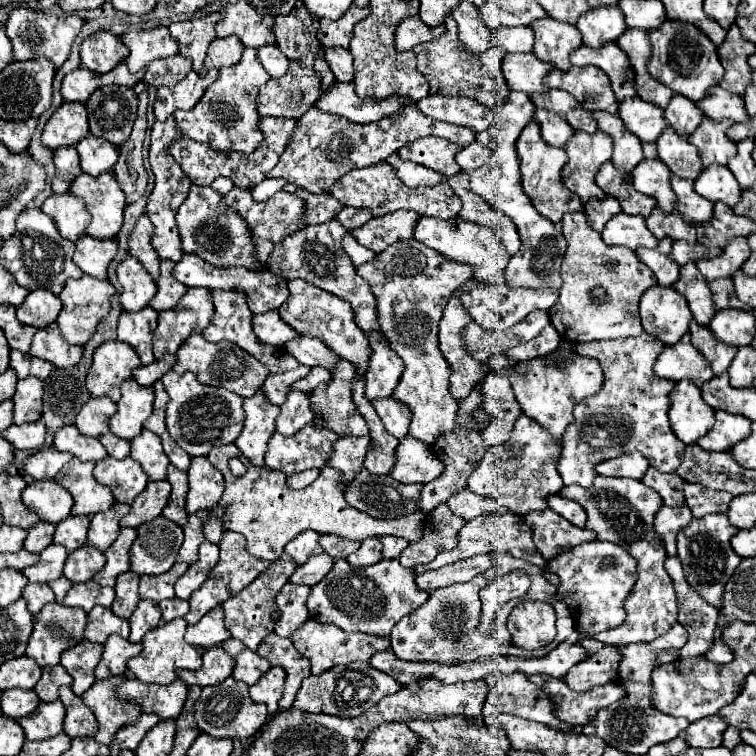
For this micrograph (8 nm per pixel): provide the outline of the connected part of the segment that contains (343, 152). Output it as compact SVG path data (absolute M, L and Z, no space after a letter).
M312 106L298 120L284 154L280 156L278 164L266 176L268 178L284 178L292 184L306 188L308 192L314 192L314 194L330 192L328 188L340 176L348 174L350 170L384 162L388 156L396 154L402 146L414 142L416 138L430 136L430 134L446 138L458 146L470 144L476 136L474 130L470 130L466 126L456 126L450 122L434 120L434 118L422 114L416 106L406 106L388 118L382 118L382 120L370 122L370 124L354 124L342 116L324 114Z

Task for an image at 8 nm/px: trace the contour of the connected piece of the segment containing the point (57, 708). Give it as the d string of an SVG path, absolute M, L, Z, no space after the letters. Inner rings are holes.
M60 700L50 702L50 704L40 704L38 710L34 710L34 714L20 718L20 726L26 732L28 740L48 740L54 734L62 732L62 724L64 724L64 704Z

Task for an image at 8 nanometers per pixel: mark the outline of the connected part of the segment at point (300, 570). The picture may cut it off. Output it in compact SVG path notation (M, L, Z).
M328 554L314 556L314 558L310 558L306 564L302 564L302 566L296 568L296 572L290 576L290 582L314 586L314 584L318 584L318 582L328 574L332 562L334 562L334 560L332 560Z

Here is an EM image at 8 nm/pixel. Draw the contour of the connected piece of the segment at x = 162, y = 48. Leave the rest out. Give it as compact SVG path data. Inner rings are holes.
M166 26L154 28L154 30L140 30L140 32L128 32L122 34L120 40L130 50L124 64L130 72L138 72L146 64L158 58L168 58L178 54L178 42L172 40Z

